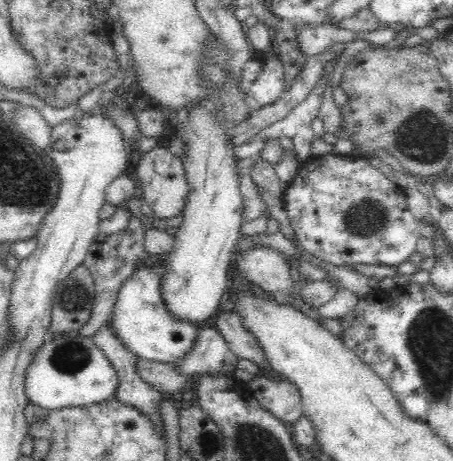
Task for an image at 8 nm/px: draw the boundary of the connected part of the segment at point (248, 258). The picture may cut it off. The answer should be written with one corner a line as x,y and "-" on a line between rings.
269,247
251,249
243,255
237,255
234,266
241,272
243,279
251,282
251,287
259,287
265,296
278,303
293,307
286,300
292,294
299,296
299,299
307,304
301,295
301,288
290,275
285,255
279,251

